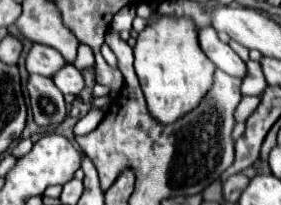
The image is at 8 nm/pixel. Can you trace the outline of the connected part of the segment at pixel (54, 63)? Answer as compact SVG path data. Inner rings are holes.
M34 44L28 58L26 58L26 68L30 74L40 74L52 78L58 68L64 68L66 60L62 60L62 54L58 54L54 48L44 46L44 44Z

